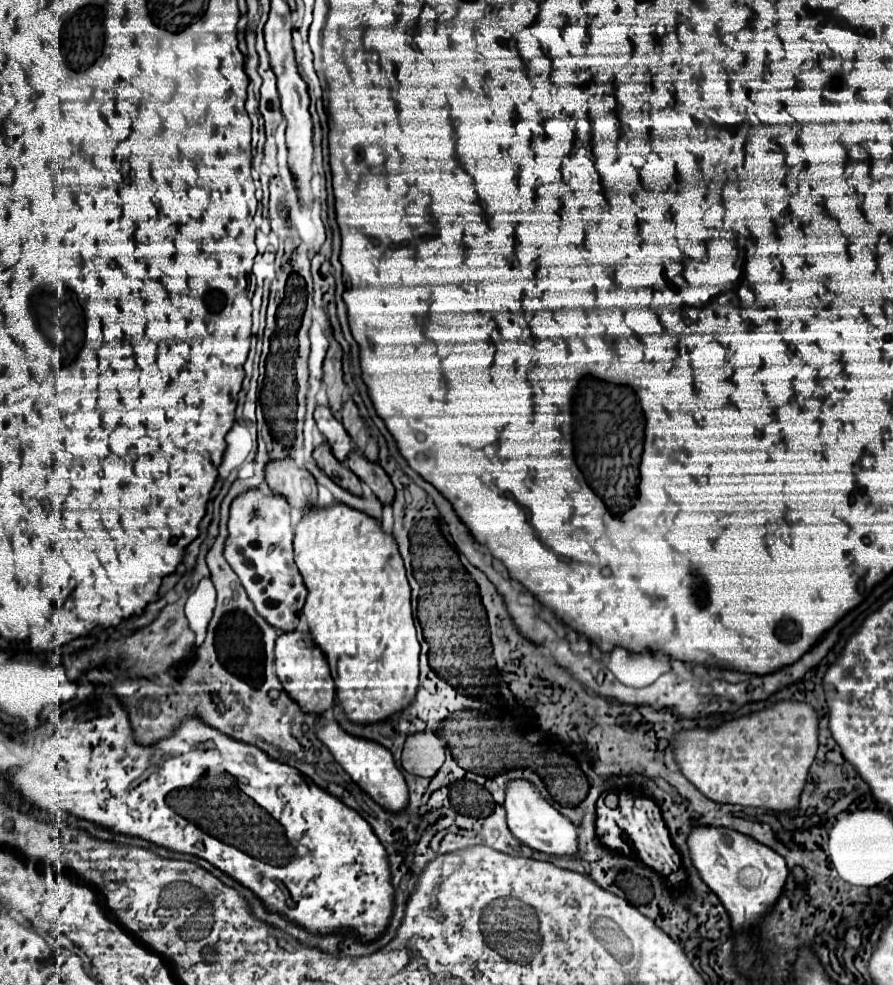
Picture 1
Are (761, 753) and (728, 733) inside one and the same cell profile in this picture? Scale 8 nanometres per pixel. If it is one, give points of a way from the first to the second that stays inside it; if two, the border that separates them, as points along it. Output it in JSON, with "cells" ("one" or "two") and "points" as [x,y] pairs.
{"cells":"one","points":[[744,743]]}

